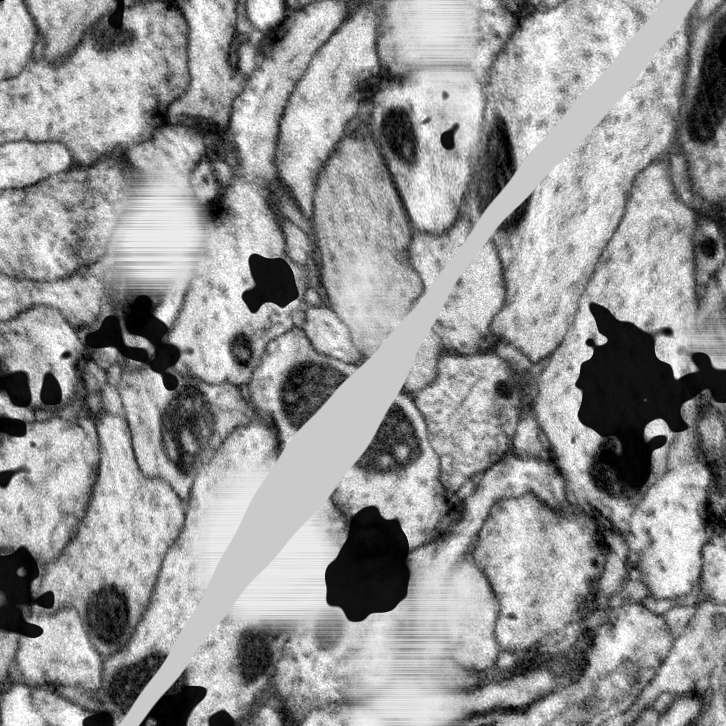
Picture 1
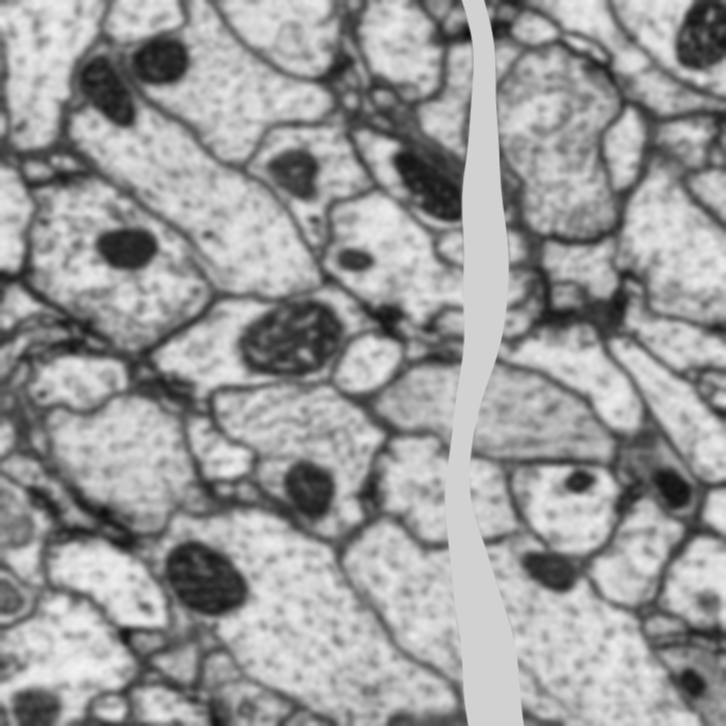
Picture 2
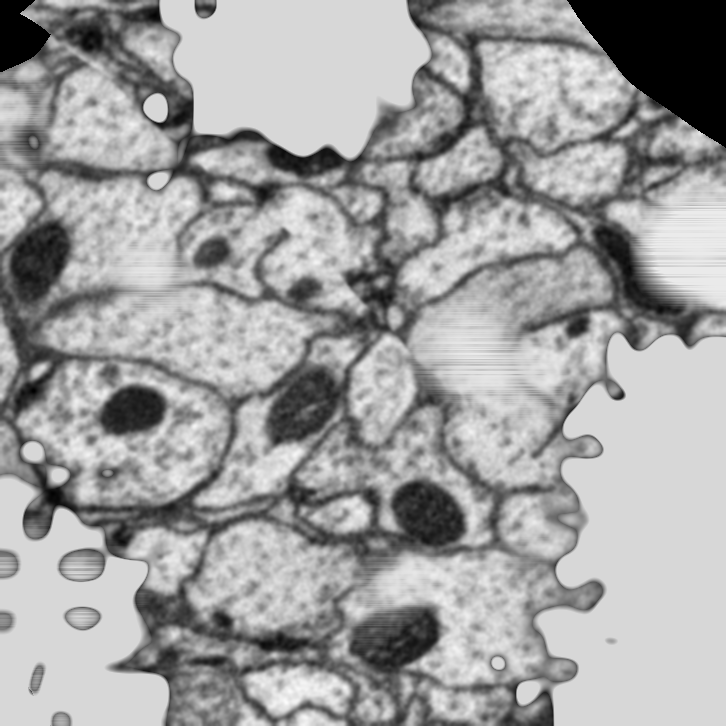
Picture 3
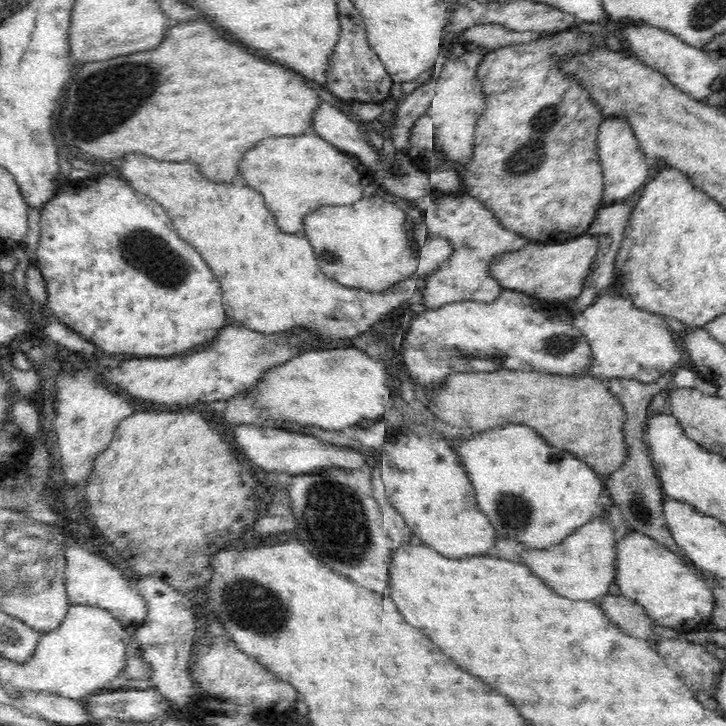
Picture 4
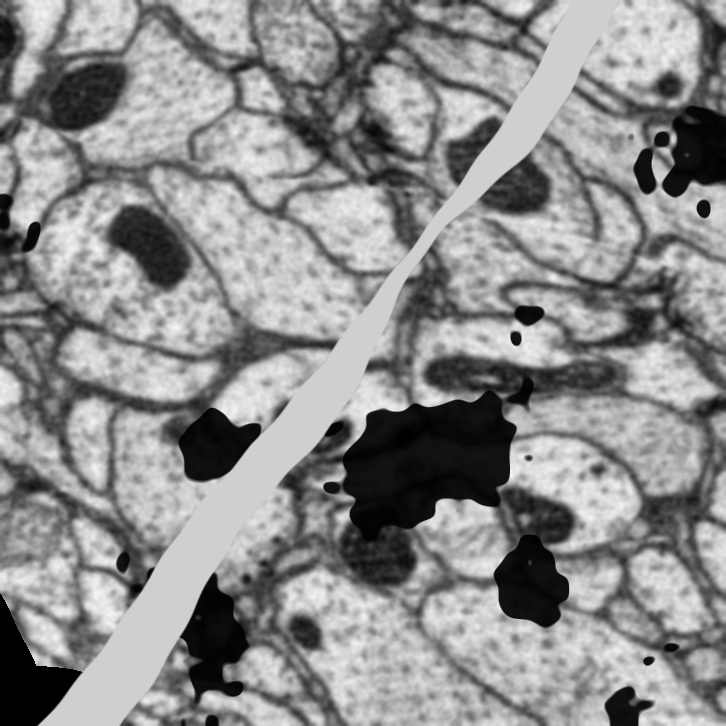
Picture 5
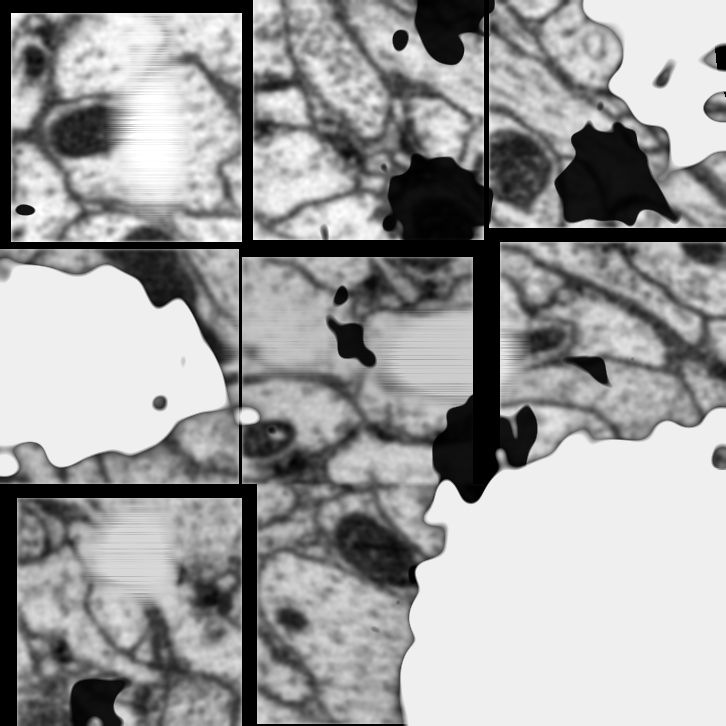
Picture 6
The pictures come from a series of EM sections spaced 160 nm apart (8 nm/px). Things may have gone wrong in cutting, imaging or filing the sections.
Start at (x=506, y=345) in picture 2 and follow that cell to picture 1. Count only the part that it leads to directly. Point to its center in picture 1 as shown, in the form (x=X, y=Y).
(x=345, y=69)

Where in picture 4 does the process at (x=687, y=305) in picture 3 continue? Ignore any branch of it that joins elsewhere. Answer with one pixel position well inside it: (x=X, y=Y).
(x=637, y=490)

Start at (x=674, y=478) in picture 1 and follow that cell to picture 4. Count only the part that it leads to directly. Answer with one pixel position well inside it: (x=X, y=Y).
(x=91, y=582)

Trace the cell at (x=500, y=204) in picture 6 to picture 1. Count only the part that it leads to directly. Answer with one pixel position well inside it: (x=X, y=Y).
(x=37, y=231)

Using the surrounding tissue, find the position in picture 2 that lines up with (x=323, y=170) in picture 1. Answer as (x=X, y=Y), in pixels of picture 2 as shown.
(x=572, y=394)

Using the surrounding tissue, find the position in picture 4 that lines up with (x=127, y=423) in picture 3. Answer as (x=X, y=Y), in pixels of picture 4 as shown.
(x=135, y=262)

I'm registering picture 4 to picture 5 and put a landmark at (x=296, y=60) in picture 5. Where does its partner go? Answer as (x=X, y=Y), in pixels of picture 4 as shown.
(x=353, y=90)

